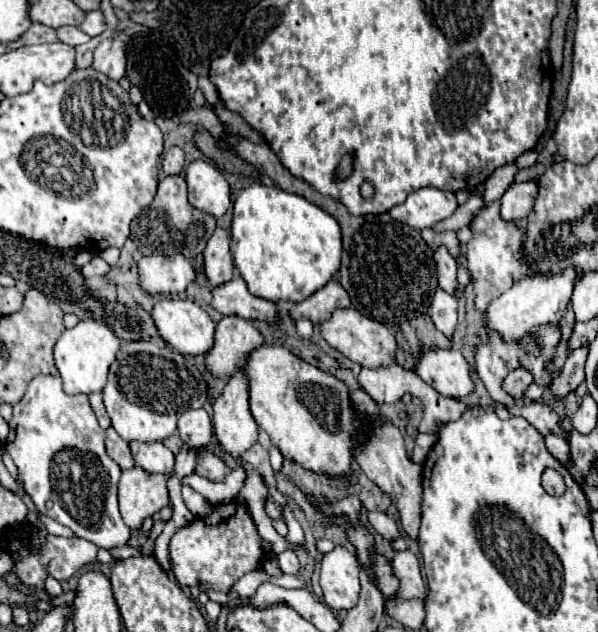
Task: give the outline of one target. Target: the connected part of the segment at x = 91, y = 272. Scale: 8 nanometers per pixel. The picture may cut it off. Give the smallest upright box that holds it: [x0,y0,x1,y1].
[82,258,110,278]

